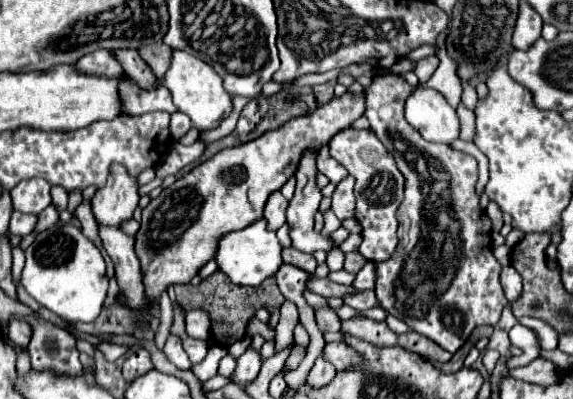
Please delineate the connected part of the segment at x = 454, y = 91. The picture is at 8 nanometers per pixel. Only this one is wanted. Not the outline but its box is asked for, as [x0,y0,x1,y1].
[426,33,462,109]

